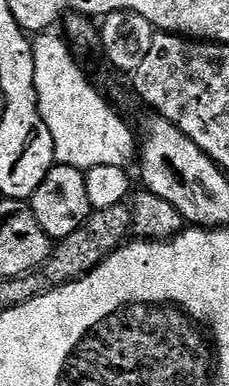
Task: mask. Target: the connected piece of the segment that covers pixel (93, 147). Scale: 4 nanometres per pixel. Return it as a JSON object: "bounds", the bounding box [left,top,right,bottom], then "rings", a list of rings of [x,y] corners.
{"bounds":[31,32,138,172],"rings":[[[40,32],[31,39],[38,108],[54,140],[55,161],[85,172],[94,168],[131,167],[131,162],[133,165],[138,158],[138,138],[116,115],[115,108],[92,87],[71,54],[69,43],[57,34]]]}

